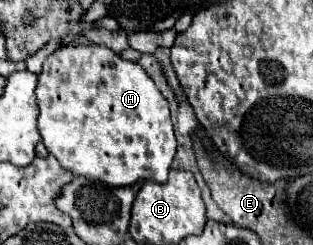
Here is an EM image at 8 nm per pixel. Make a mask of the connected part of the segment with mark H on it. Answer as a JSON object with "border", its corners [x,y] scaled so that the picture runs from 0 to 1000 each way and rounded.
{"border":[[[204,184],[141,249],[134,298],[121,306],[115,396],[128,437],[121,535],[153,624],[166,624],[204,690],[364,763],[428,755],[466,731],[530,747],[562,624],[543,445],[492,331],[479,331],[479,306],[441,257],[390,241],[332,184]]]}

